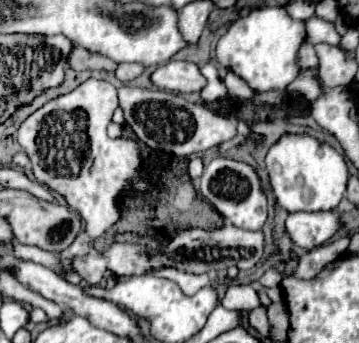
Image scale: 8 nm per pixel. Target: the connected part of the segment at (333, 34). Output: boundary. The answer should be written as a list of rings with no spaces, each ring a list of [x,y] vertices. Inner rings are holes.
[[[316,16],[306,20],[306,40],[312,44],[326,42],[332,46],[340,46],[340,34],[336,32],[336,28],[330,22],[320,20]]]

